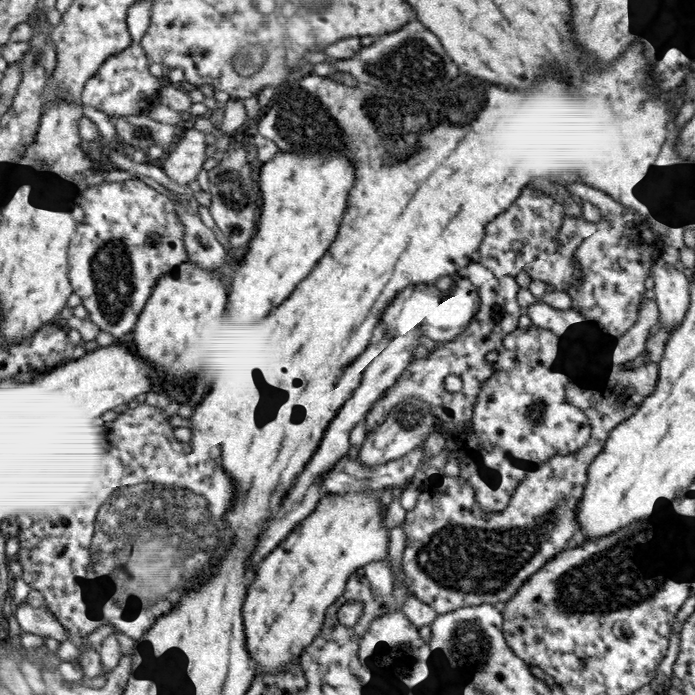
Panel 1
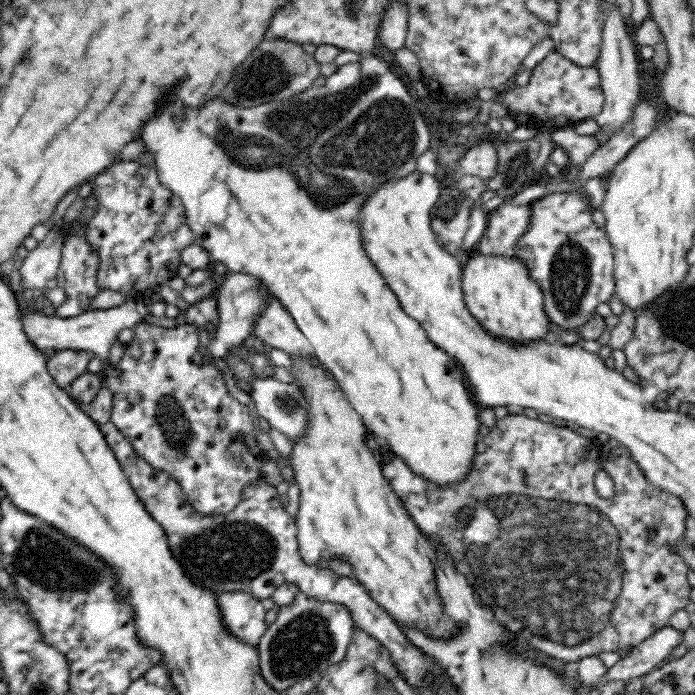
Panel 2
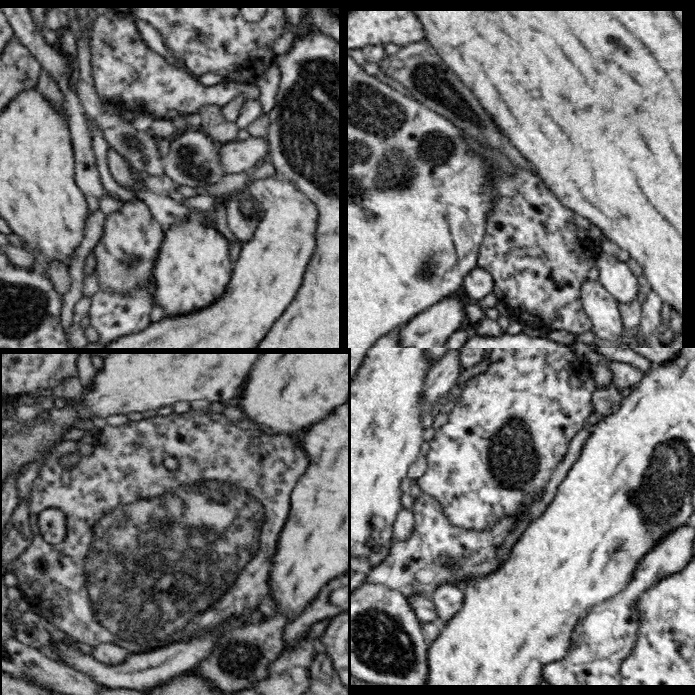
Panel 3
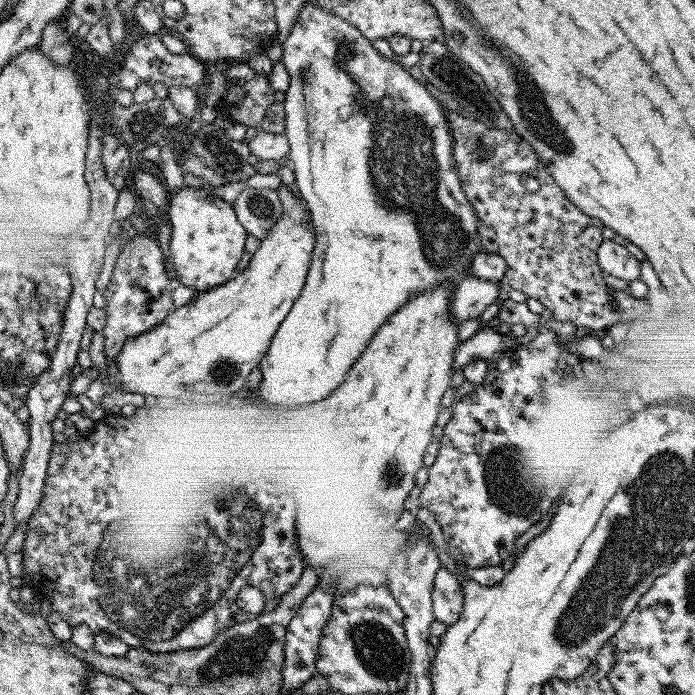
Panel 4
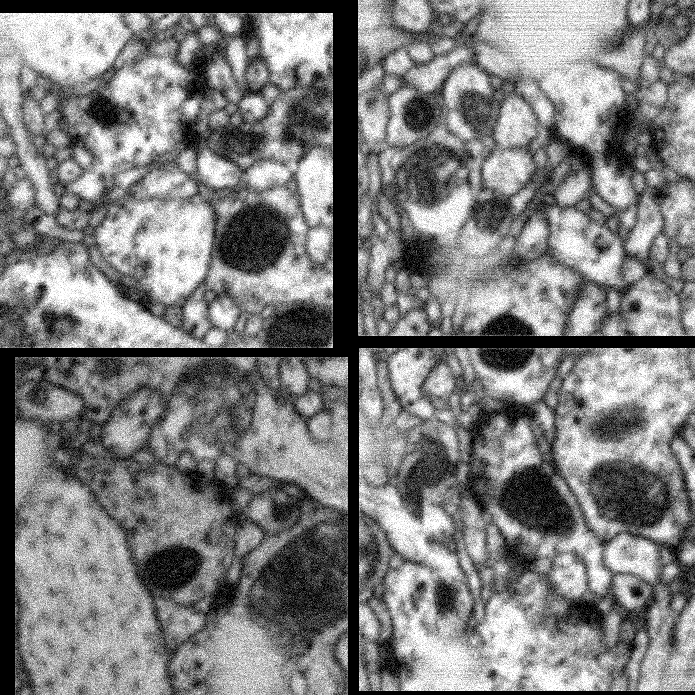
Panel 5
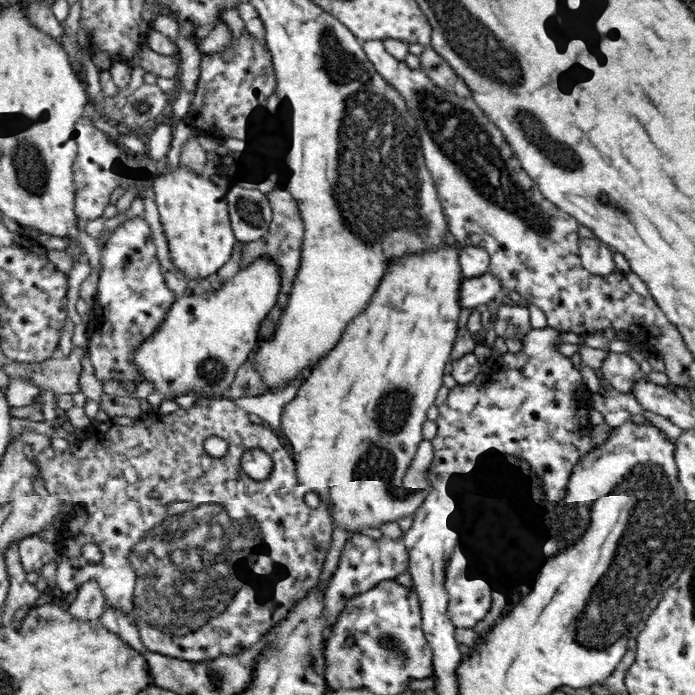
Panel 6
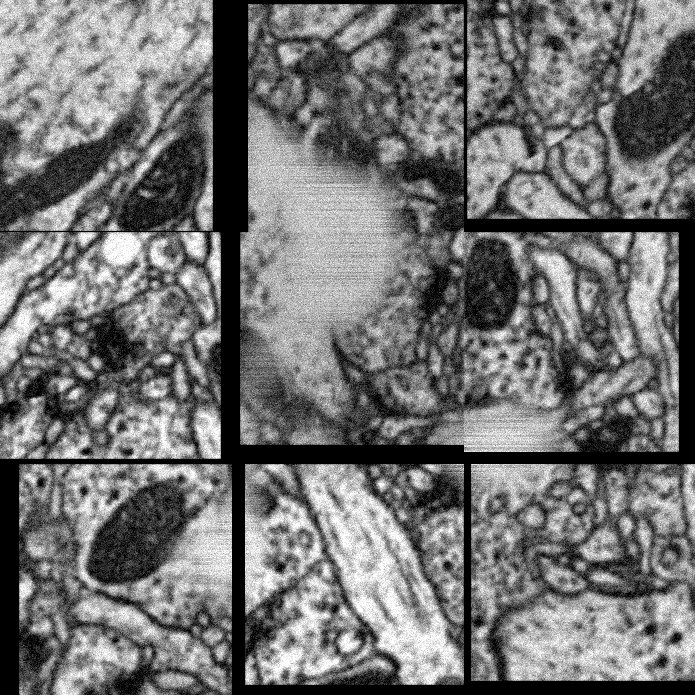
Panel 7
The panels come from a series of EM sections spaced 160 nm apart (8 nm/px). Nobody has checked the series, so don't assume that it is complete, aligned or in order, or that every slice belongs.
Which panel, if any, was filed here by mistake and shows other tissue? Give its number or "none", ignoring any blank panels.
5

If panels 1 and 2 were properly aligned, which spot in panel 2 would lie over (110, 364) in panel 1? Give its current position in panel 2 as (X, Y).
(577, 372)

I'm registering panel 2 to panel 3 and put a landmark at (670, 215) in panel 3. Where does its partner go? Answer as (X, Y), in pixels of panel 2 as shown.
(4, 190)

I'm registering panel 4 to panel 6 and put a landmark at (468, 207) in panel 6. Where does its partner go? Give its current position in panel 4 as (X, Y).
(484, 208)

